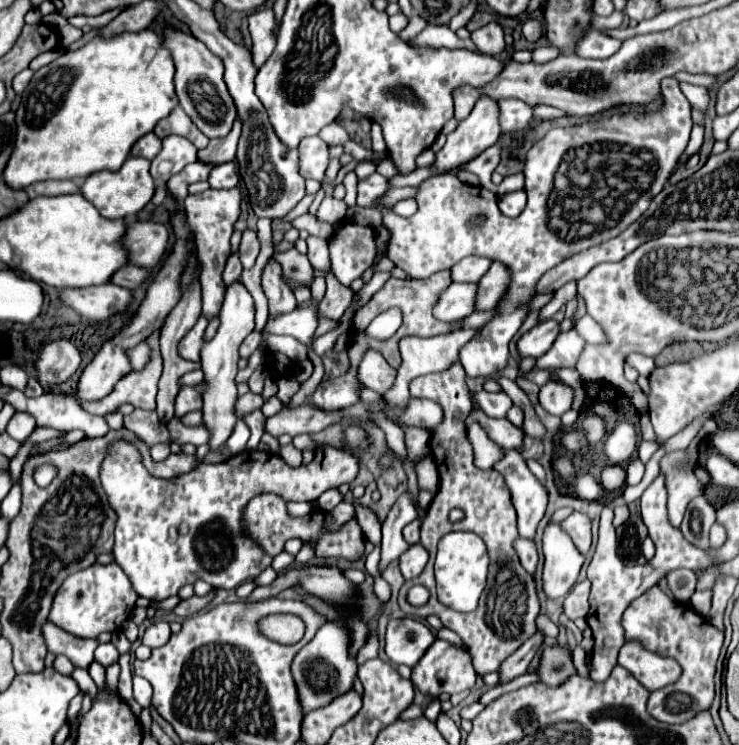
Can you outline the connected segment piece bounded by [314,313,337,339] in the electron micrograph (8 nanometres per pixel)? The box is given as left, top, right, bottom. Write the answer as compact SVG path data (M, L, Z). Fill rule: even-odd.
M318 313L318 329L316 329L316 333L314 333L314 339L318 339L318 337L322 337L322 335L326 335L328 331L332 331L337 325L337 321L334 319L328 319L328 317L324 317L324 315L320 315Z

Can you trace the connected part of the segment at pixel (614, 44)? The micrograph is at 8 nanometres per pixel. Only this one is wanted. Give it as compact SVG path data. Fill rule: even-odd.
M590 31L586 35L586 41L578 45L578 57L586 59L608 59L620 49L622 41L606 35L604 31Z

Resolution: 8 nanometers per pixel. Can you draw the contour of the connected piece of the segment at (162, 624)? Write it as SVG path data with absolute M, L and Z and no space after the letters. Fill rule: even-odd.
M158 621L158 623L152 623L144 637L142 637L142 645L154 649L154 647L160 647L162 643L166 643L170 639L170 627L166 621Z

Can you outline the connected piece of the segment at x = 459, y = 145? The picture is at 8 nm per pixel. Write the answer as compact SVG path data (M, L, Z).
M480 97L478 103L474 105L472 113L458 123L458 127L446 137L446 145L436 153L436 161L434 161L434 169L440 175L446 175L462 165L466 165L468 161L476 159L482 151L486 151L488 147L492 147L496 143L496 139L500 137L500 125L498 125L498 103L490 97Z

